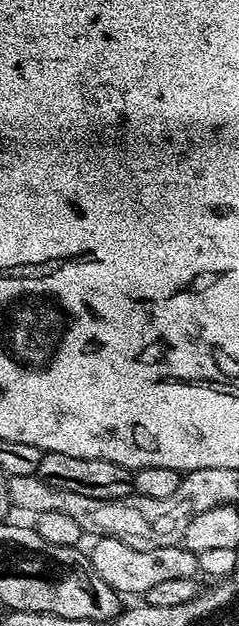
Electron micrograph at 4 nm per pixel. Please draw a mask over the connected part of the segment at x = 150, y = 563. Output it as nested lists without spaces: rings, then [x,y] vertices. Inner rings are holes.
[[[99,536],[95,545],[88,549],[88,556],[96,575],[108,583],[115,593],[138,593],[144,595],[148,587],[157,587],[161,581],[167,579],[197,578],[198,554],[188,551],[186,546],[179,543],[172,547],[156,547],[156,551],[136,551],[120,539],[108,536]]]

